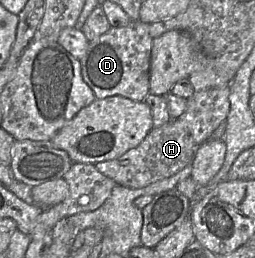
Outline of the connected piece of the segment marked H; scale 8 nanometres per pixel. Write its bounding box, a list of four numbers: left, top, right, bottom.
[95,119,198,189]

